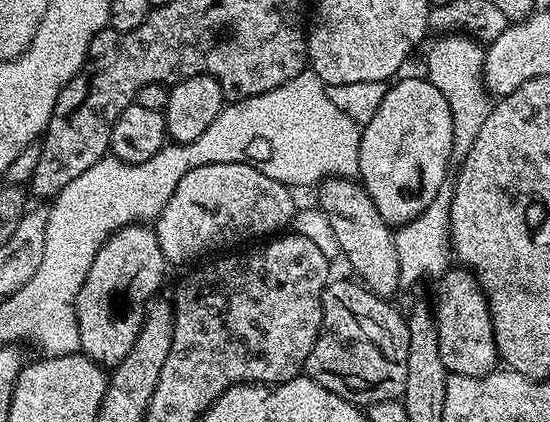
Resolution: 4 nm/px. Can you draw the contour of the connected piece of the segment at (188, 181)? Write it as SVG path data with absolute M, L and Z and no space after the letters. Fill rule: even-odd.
M247 163L200 165L184 173L184 177L180 177L180 185L176 185L172 197L168 197L168 205L164 205L164 209L158 214L153 224L153 229L160 241L162 256L170 265L186 263L189 259L201 260L206 257L201 255L206 255L209 251L218 253L223 249L233 248L230 246L240 242L241 239L254 241L259 237L273 236L285 228L282 227L285 223L287 226L291 222L296 210L296 204L290 200L290 195L292 195L291 188L285 187L280 181L274 181L272 177L268 177L268 173Z

